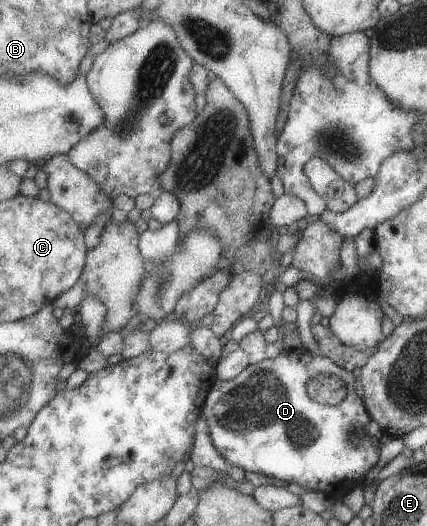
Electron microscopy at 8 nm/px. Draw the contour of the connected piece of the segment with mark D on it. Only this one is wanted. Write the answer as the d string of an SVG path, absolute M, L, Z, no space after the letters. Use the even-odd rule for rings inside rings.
M306 348L282 350L275 358L253 359L231 380L215 379L201 415L213 448L230 466L285 483L295 482L307 491L323 492L325 497L339 501L354 487L362 486L365 473L375 465L379 454L367 432L359 444L351 444L351 436L357 428L363 428L371 421L362 400L355 394L356 385L357 379L351 371L337 366L327 357L311 354ZM317 374L337 376L345 382L346 395L339 404L321 405L307 396L305 384Z

